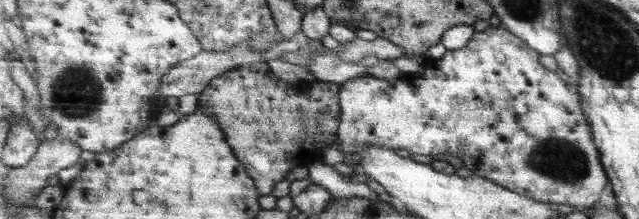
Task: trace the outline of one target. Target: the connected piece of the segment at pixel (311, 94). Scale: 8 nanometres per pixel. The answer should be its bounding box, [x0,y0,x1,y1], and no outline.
[199,61,344,196]

